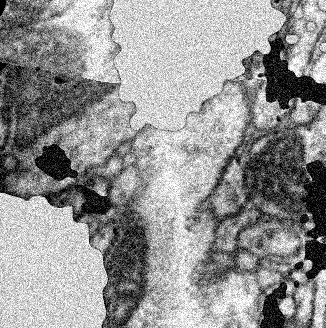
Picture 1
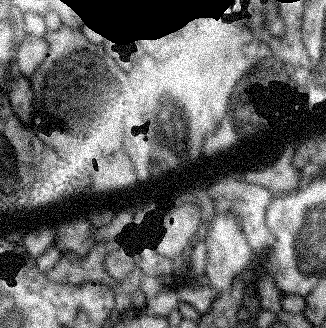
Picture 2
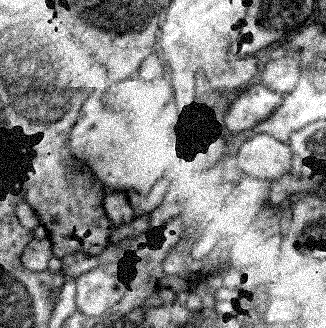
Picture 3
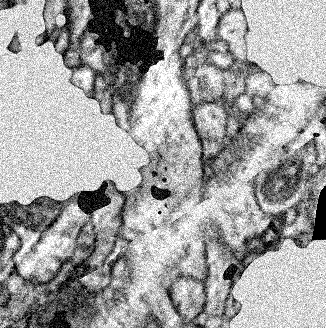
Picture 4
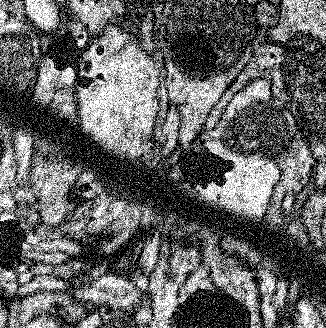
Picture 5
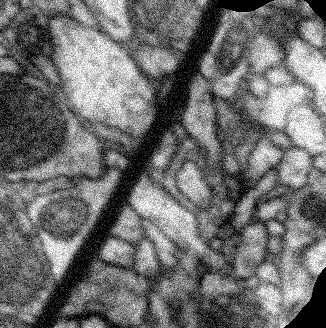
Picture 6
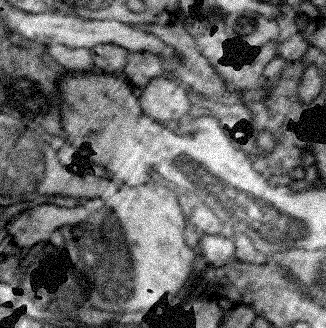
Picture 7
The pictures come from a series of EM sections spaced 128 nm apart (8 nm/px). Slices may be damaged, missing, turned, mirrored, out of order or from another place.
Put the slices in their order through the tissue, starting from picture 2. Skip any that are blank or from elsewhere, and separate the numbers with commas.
2, 3, 6, 5, 7, 4, 1

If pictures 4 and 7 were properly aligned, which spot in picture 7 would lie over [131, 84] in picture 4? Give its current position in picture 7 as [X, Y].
[245, 208]

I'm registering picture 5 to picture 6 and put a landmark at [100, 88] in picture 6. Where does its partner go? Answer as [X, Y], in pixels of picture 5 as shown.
[125, 73]

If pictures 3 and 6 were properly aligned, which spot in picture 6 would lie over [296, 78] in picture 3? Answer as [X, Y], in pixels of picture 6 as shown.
[174, 51]

